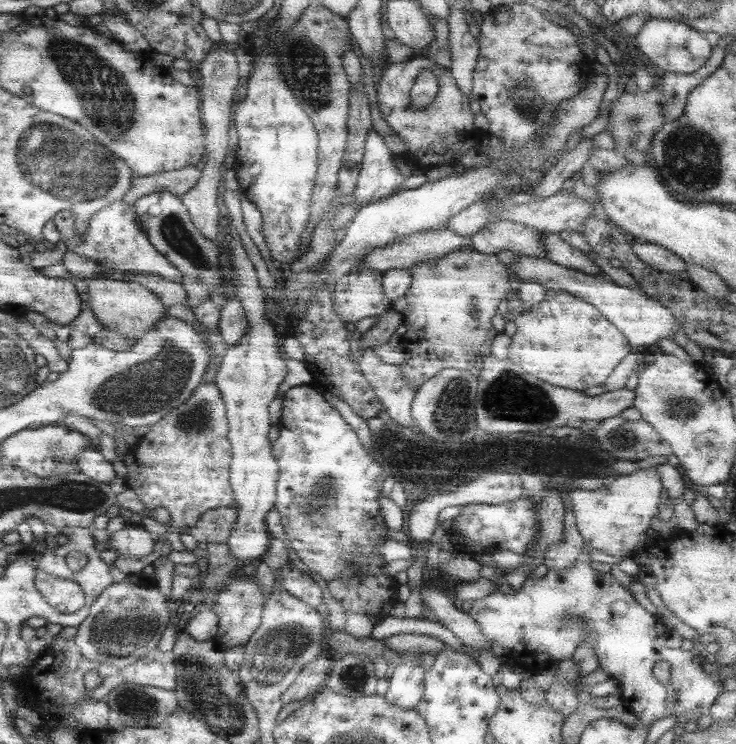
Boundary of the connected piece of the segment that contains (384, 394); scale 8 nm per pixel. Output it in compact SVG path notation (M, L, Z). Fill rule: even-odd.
M369 348L359 359L359 367L382 401L384 412L400 426L416 427L411 415L416 388L401 375L399 365L388 364Z

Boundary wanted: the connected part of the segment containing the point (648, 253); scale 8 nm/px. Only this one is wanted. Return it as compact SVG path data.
M632 240L632 248L636 257L652 269L670 273L687 270L686 264L676 254L657 244Z

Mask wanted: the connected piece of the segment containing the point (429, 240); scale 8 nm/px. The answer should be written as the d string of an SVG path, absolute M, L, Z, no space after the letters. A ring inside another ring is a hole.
M448 227L442 230L431 230L430 232L417 232L412 236L403 238L400 242L389 244L386 248L377 248L370 252L366 259L359 264L359 268L368 268L368 270L378 271L379 273L393 269L410 270L420 263L430 263L442 256L448 256L451 252L468 250L469 248L472 248L471 238L460 236Z

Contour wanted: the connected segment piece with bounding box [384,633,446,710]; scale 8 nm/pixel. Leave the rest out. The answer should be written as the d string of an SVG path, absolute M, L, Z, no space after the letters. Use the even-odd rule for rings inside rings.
M412 633L385 638L385 645L399 654L399 663L395 665L384 697L404 710L415 708L424 694L425 670L419 665L419 657L427 652L435 655L446 644L438 638Z

